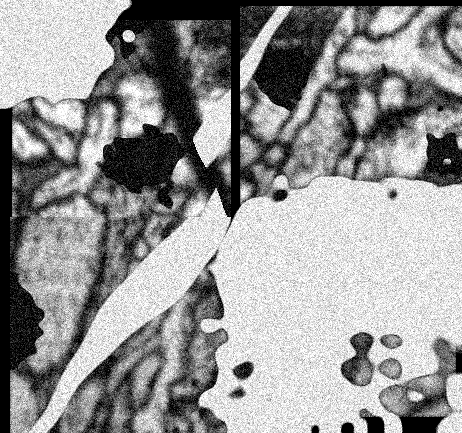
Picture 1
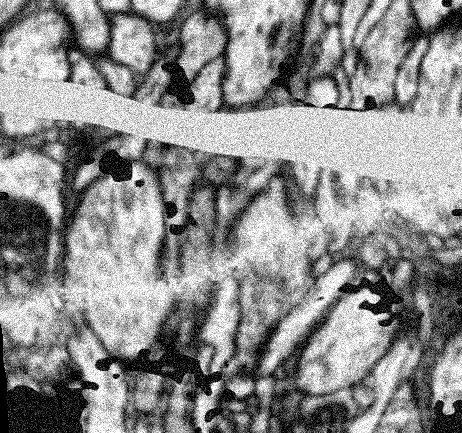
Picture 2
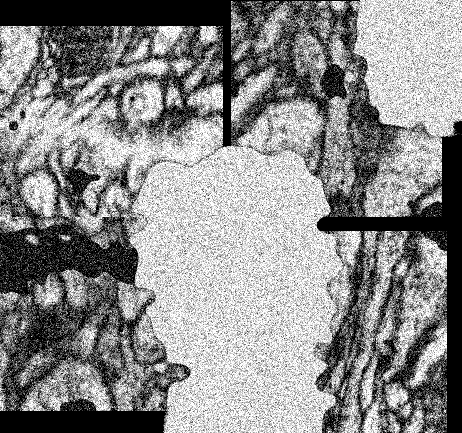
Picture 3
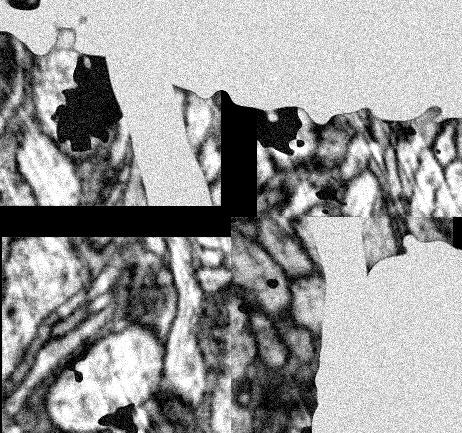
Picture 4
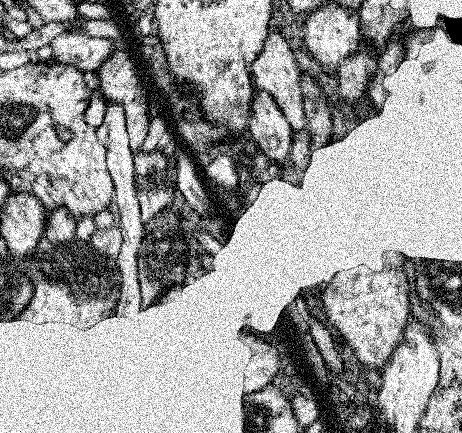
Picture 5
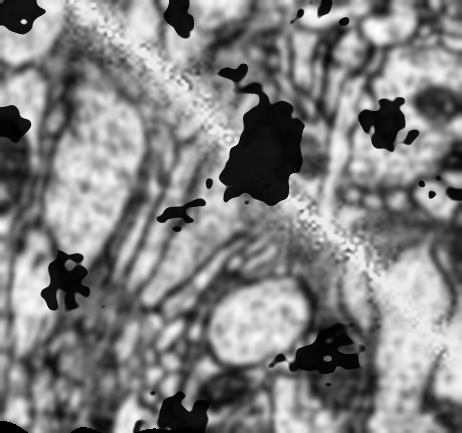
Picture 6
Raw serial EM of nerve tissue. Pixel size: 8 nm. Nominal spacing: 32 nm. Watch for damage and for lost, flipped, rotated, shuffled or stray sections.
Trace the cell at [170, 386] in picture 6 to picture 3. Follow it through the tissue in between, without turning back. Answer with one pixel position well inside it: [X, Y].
[413, 428]

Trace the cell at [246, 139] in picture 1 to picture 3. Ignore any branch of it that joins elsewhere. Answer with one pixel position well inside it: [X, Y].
[35, 155]

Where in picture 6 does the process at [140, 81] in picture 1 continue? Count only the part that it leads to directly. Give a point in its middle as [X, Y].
[142, 20]

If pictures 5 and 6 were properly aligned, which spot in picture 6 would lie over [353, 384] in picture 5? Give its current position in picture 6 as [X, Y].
[88, 314]

